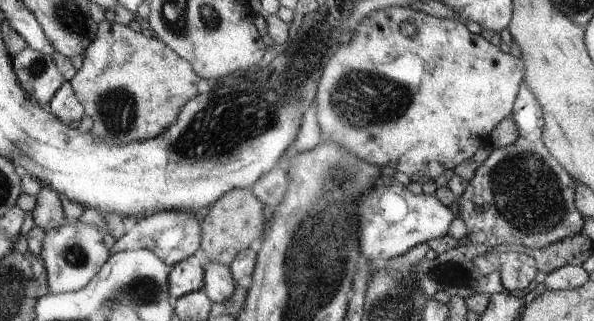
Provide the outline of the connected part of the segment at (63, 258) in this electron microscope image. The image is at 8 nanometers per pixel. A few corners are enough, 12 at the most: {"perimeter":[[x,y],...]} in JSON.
{"perimeter":[[65,218],[40,257],[50,294],[84,289],[111,257],[104,232]]}

